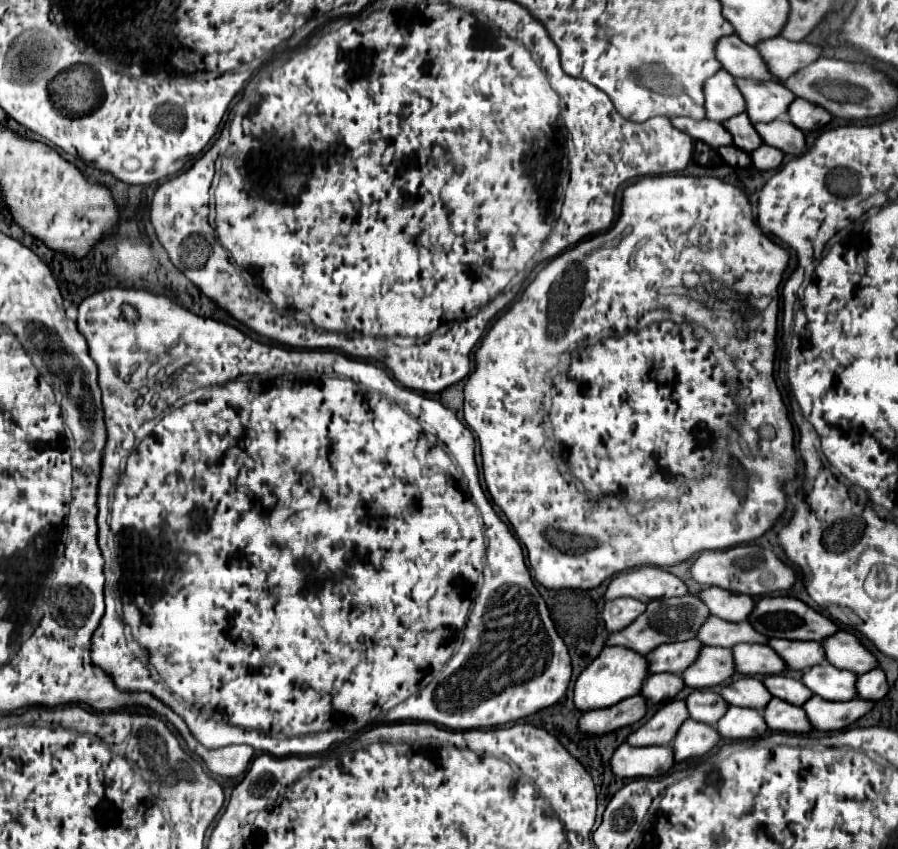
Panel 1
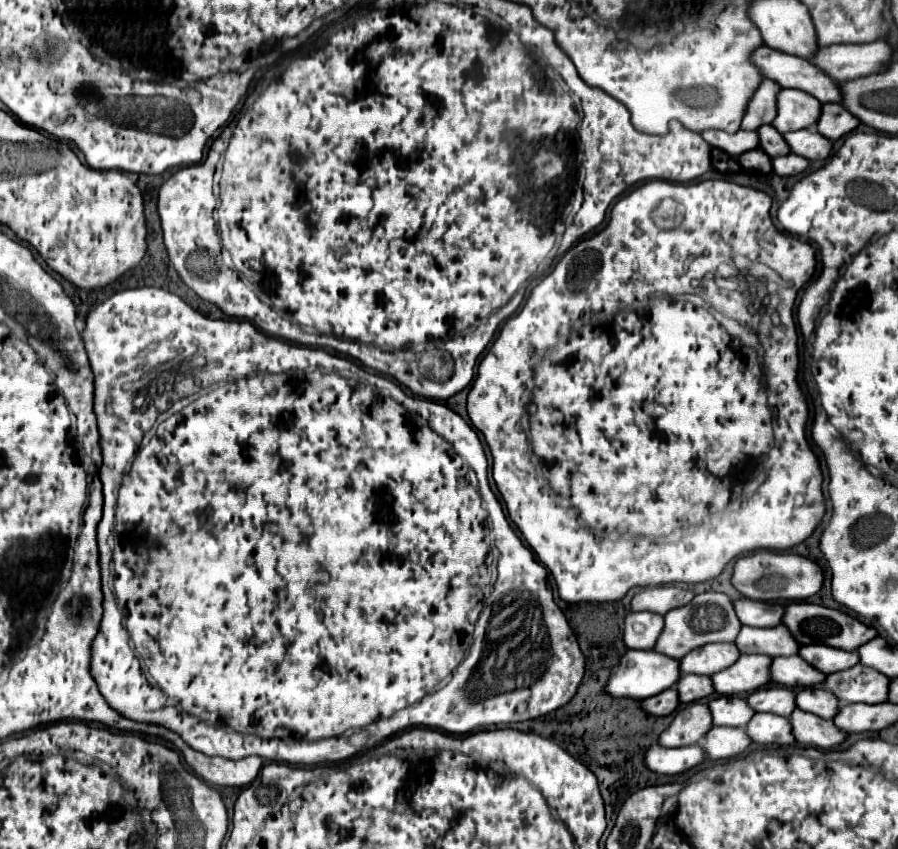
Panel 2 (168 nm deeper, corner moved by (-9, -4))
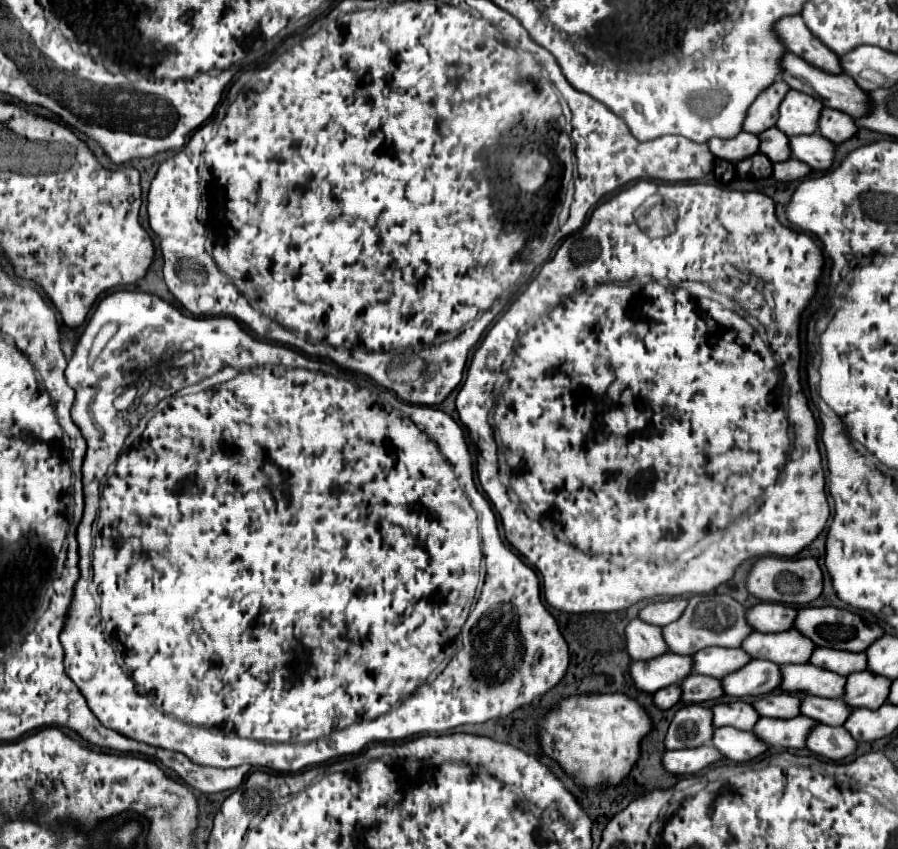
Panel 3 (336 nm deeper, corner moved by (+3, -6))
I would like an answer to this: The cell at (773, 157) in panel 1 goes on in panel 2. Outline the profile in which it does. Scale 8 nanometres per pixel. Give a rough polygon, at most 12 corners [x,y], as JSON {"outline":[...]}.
{"outline":[[794,153],[772,159],[776,175],[796,175],[808,159]]}

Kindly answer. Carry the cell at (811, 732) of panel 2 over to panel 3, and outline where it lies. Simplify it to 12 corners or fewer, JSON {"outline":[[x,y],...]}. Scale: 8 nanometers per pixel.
{"outline":[[816,725],[806,745],[830,761],[850,757],[858,743],[844,727]]}

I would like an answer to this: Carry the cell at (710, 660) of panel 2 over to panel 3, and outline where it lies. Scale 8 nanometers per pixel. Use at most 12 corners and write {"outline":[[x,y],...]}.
{"outline":[[710,647],[694,655],[694,673],[726,677],[752,657]]}

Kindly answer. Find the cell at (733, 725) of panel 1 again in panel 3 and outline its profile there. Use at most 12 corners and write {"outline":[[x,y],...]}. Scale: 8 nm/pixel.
{"outline":[[762,717],[754,733],[772,747],[804,749],[814,719]]}

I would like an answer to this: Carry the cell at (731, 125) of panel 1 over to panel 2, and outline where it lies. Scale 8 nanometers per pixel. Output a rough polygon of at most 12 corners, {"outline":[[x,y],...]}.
{"outline":[[774,127],[758,129],[760,149],[772,159],[790,153],[786,141]]}

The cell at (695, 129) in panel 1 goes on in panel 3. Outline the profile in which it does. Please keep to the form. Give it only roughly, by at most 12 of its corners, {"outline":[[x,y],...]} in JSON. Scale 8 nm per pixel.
{"outline":[[752,133],[712,139],[710,151],[738,163],[758,153],[760,139]]}

